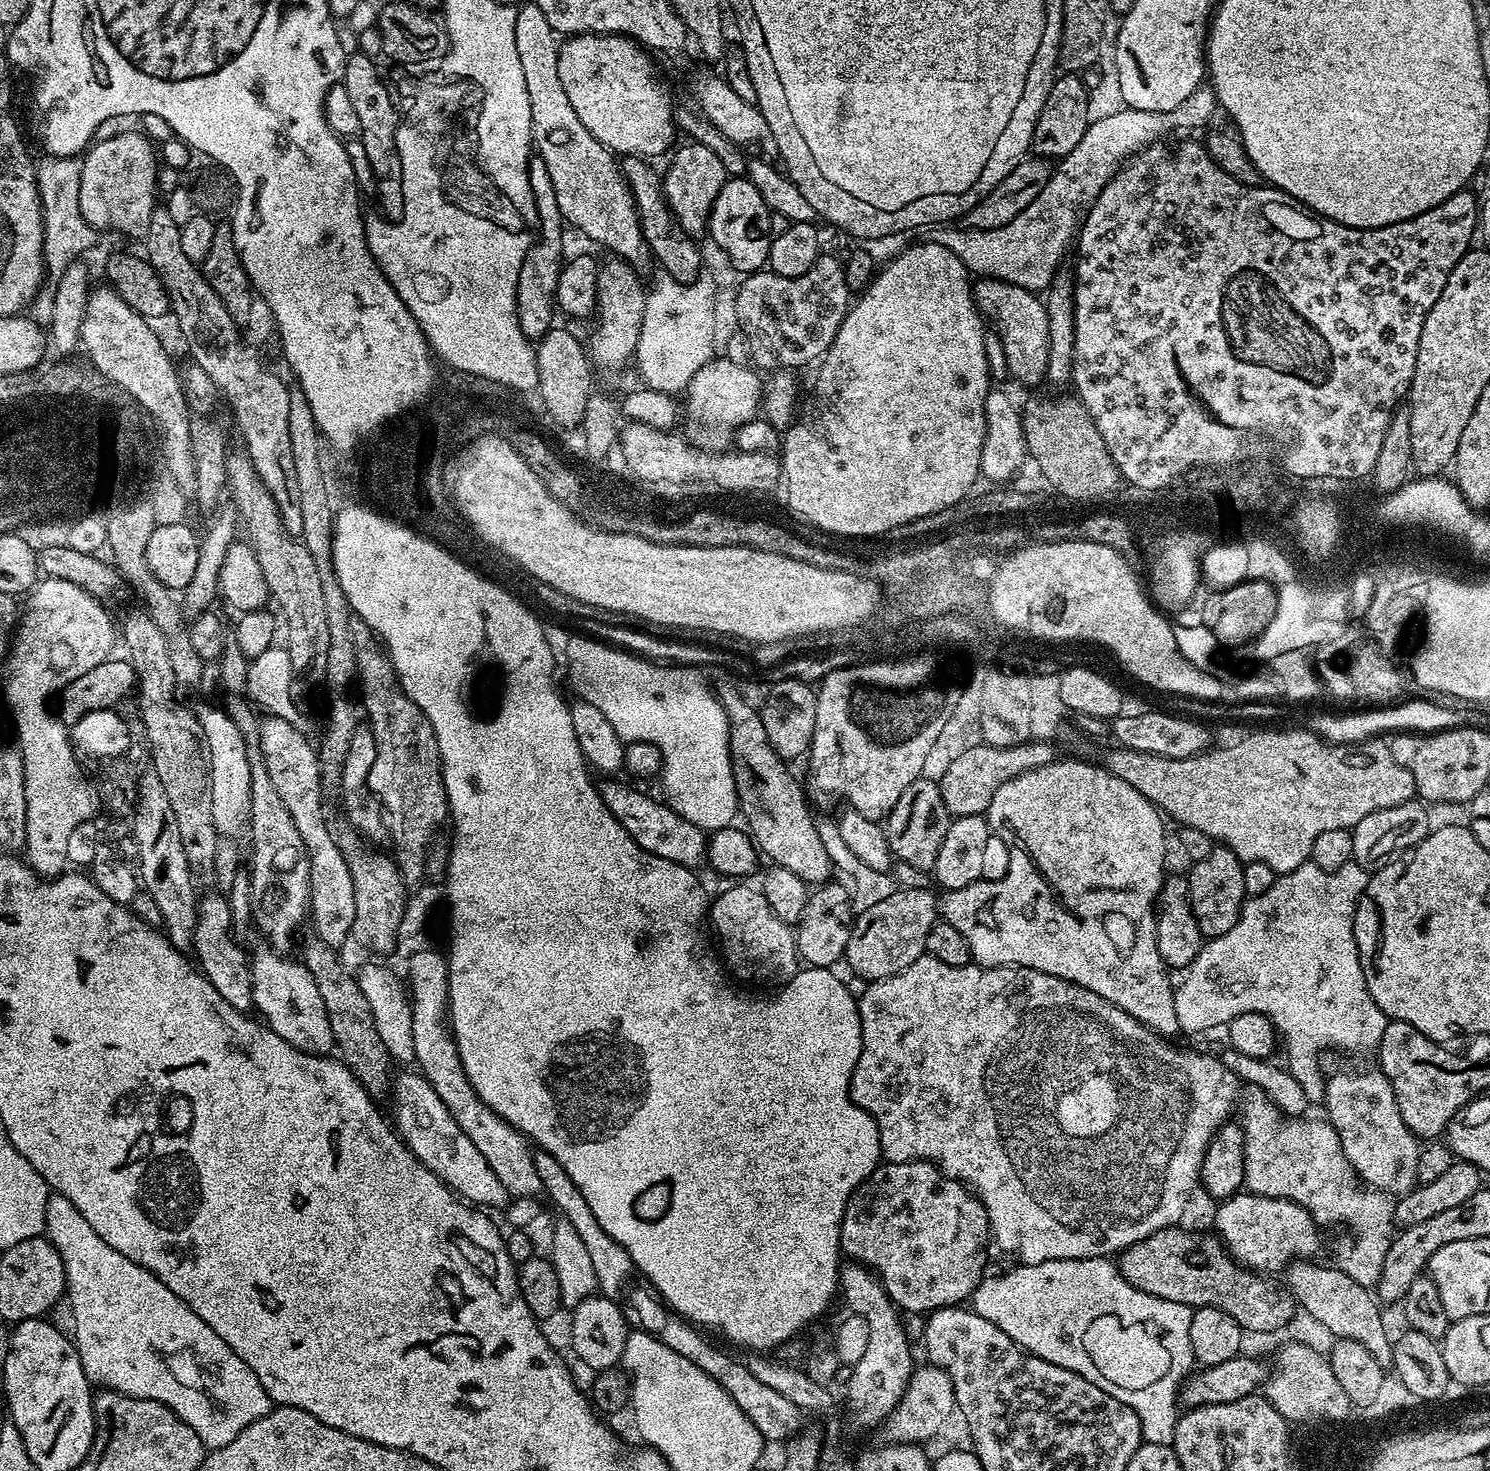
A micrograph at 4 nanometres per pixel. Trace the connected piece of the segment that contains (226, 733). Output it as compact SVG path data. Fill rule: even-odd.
M220 708L199 709L200 725L206 738L208 747L208 761L210 762L210 798L214 802L214 826L217 833L223 837L238 837L240 831L245 831L246 823L249 821L251 810L251 764L248 756L248 744L240 733L240 728Z

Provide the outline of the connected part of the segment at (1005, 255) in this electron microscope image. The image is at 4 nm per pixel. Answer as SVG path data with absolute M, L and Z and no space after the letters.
M1202 86L1193 94L1186 98L1182 106L1175 107L1170 111L1150 111L1134 110L1127 106L1121 107L1121 112L1112 112L1109 116L1104 116L1101 120L1093 119L1088 125L1086 134L1082 134L1082 142L1070 150L1068 156L1063 157L1053 167L1052 176L1042 187L1042 192L1038 198L1022 210L1013 221L1007 222L998 229L980 230L958 226L933 226L927 229L926 240L936 243L938 246L946 246L946 250L958 254L962 266L966 266L969 273L976 278L987 278L989 280L1001 280L1010 282L1014 286L1022 286L1026 290L1040 294L1051 285L1055 274L1065 263L1064 255L1068 248L1073 247L1074 237L1079 233L1082 223L1082 213L1091 208L1093 202L1098 198L1098 194L1112 181L1113 176L1120 171L1122 165L1128 157L1133 155L1141 146L1149 142L1160 142L1174 130L1190 130L1192 128L1202 128L1208 125L1214 118L1220 107L1217 102L1216 92L1210 86Z

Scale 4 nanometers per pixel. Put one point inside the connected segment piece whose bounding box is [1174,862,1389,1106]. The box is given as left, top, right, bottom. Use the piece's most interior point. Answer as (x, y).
(1292, 956)

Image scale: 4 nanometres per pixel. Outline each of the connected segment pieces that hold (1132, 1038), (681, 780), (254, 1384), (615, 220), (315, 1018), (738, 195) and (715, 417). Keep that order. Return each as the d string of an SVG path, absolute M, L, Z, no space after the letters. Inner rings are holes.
M927 954L918 959L906 970L885 980L873 980L865 992L858 997L860 1021L862 1022L862 1054L854 1066L852 1081L848 1087L853 1102L874 1122L880 1131L880 1155L889 1164L901 1164L911 1160L929 1160L950 1178L968 1185L988 1211L988 1227L991 1239L1004 1252L1013 1252L1020 1264L1037 1264L1047 1260L1065 1258L1083 1258L1086 1256L1111 1257L1119 1254L1132 1244L1142 1242L1150 1234L1163 1228L1170 1228L1181 1223L1184 1211L1188 1208L1188 1199L1192 1191L1197 1191L1200 1182L1202 1158L1208 1149L1212 1136L1223 1124L1229 1123L1232 1111L1240 1100L1240 1117L1238 1123L1244 1130L1244 1153L1246 1154L1246 1174L1244 1188L1256 1196L1273 1196L1294 1202L1302 1206L1316 1223L1345 1224L1352 1228L1356 1240L1348 1240L1336 1248L1335 1267L1342 1269L1358 1286L1375 1289L1382 1278L1382 1262L1386 1262L1386 1250L1390 1250L1394 1239L1394 1221L1396 1219L1397 1197L1389 1192L1363 1190L1361 1181L1346 1158L1342 1142L1327 1119L1306 1120L1307 1118L1285 1118L1279 1106L1258 1086L1245 1086L1231 1073L1216 1056L1203 1056L1200 1052L1191 1052L1188 1048L1179 1048L1157 1032L1138 1022L1126 1010L1098 998L1090 990L1078 986L1069 980L1058 978L1029 968L981 968L973 962L955 968L938 962L938 958Z
M576 634L573 637L573 640L568 644L568 676L572 679L573 690L577 692L575 695L579 699L590 702L590 706L598 706L598 710L602 714L606 714L606 722L610 722L610 726L614 726L614 730L619 734L621 740L625 742L641 740L642 742L652 743L661 751L664 788L669 792L669 796L666 797L668 807L678 814L682 814L682 818L686 818L686 822L694 822L694 826L705 830L729 827L735 821L732 820L735 816L737 819L738 805L736 803L734 774L732 773L732 759L728 749L728 715L724 713L724 705L721 704L719 695L714 691L714 688L711 688L704 681L704 676L700 673L703 671L696 666L669 666L664 662L656 663L642 655L635 655L630 651L621 650L619 647L609 646L598 639L589 639L585 635Z
M55 1194L49 1195L46 1202L44 1236L58 1250L64 1263L64 1273L68 1283L66 1300L67 1303L72 1303L72 1320L76 1323L74 1343L80 1355L82 1370L86 1374L89 1384L118 1391L123 1396L162 1402L179 1420L186 1422L186 1426L190 1426L190 1430L194 1430L194 1434L198 1434L198 1438L208 1450L221 1448L234 1442L234 1438L238 1438L238 1434L242 1434L242 1430L246 1430L246 1426L250 1426L250 1422L258 1422L258 1418L262 1418L266 1413L272 1411L274 1405L266 1394L262 1382L258 1382L258 1374L254 1374L254 1370L250 1370L250 1366L246 1366L246 1362L242 1362L242 1358L238 1358L238 1354L234 1354L234 1350L230 1350L230 1346L226 1346L226 1342L222 1342L222 1338L218 1338L218 1334L214 1334L214 1330L210 1330L210 1326L206 1326L206 1322L202 1322L202 1318L198 1318L198 1314L194 1314L194 1310L190 1310L190 1306L186 1306L186 1302L182 1302L182 1298L178 1298L178 1294L174 1294L174 1290L170 1290L170 1286L163 1284L157 1276L150 1274L150 1270L146 1270L141 1264L130 1262L130 1258L126 1258L126 1254L118 1254L118 1250L114 1250L114 1246L102 1242L102 1238L98 1238L98 1234L94 1234L90 1222L86 1222L86 1218L82 1218L82 1214L78 1214L78 1206L74 1206L74 1202L70 1202L70 1198Z
M524 2L516 9L517 25L515 27L515 45L522 60L523 78L526 82L527 93L530 96L531 125L535 155L546 162L546 171L550 173L550 182L554 182L554 194L558 197L558 210L564 215L565 221L572 224L584 236L589 236L596 244L609 248L613 257L619 257L625 263L631 264L637 270L643 270L650 263L648 244L643 238L643 228L640 225L639 212L627 184L621 165L617 157L574 114L574 106L570 106L570 98L566 98L566 90L562 87L562 77L558 74L558 58L560 57L560 44L558 34L546 22L542 10L531 2Z
M268 946L263 948L250 960L253 1009L257 1013L260 1011L263 1023L272 1028L278 1038L290 1042L290 1046L315 1056L331 1053L334 1041L327 1020L326 1005L322 1002L321 993L310 970L299 959L291 960L291 955L281 954Z
M729 178L724 181L722 190L708 215L707 231L712 232L712 240L728 255L728 260L740 271L751 274L761 271L768 263L768 251L772 245L770 212L762 194L747 178Z
M713 358L698 374L694 376L687 386L686 397L688 396L688 408L686 404L686 416L689 416L694 423L700 424L700 432L704 436L709 436L712 440L729 439L730 434L741 428L746 422L757 419L762 408L762 380L755 376L757 373L751 367L743 368L740 364L735 364L732 360L720 360Z

